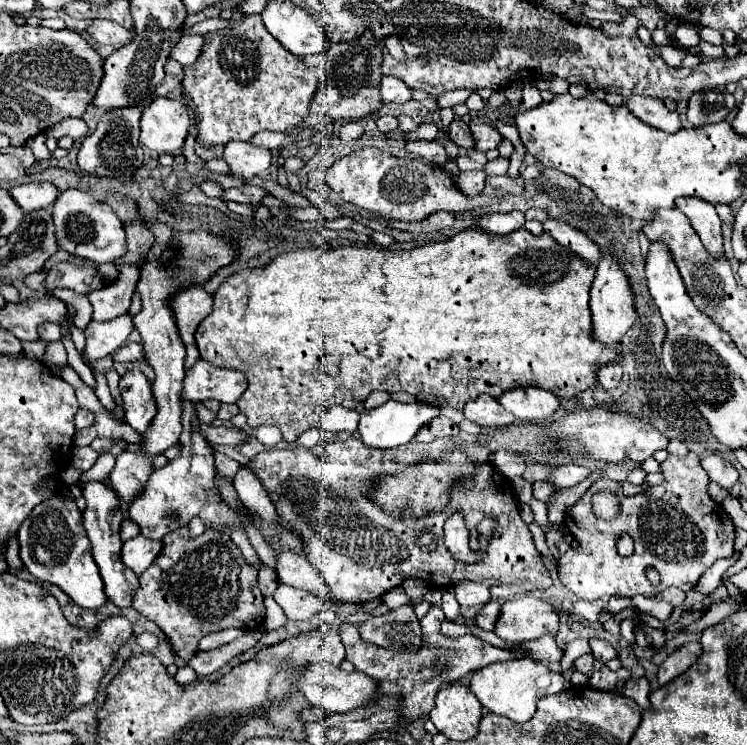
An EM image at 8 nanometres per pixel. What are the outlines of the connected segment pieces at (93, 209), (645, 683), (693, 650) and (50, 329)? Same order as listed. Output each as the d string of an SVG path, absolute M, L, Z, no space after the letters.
M70 189L60 193L54 203L52 221L56 227L58 247L68 251L70 255L84 257L94 263L110 263L126 253L126 235L122 229L122 221L116 217L114 209L84 191Z
M646 677L630 679L620 693L630 697L630 699L634 699L642 709L650 709L652 707L652 703L650 703L650 681Z
M692 641L680 647L678 651L674 651L672 655L668 655L668 659L658 669L658 683L666 685L674 681L680 673L688 671L698 661L700 653L702 653L702 645L698 641Z
M44 323L44 325L40 325L40 329L38 329L38 335L40 335L40 339L42 341L58 341L62 335L60 335L60 325L58 323Z

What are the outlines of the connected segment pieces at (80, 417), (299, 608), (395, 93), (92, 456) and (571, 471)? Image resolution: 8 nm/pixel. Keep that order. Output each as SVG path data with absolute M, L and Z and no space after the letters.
M80 409L74 417L76 421L76 429L84 429L84 427L90 427L94 423L94 413L88 411L88 409Z
M280 583L278 589L274 591L274 601L282 607L282 611L286 613L288 619L296 619L296 621L310 619L312 615L316 615L318 611L324 609L324 601L320 601L318 597L314 597L302 589L284 585L284 583Z
M384 77L380 81L380 97L382 103L406 103L410 99L410 89L396 77Z
M74 447L70 453L70 463L80 469L80 471L88 471L98 459L98 453L92 451L90 447Z
M560 465L560 467L548 467L548 481L556 489L570 489L576 483L580 483L584 477L590 475L590 469L578 467L578 465Z

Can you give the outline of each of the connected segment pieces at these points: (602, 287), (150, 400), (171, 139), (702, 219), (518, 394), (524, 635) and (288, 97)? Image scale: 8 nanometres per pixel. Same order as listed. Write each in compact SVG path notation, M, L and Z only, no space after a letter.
M602 257L596 269L596 277L590 289L590 311L592 311L592 339L608 347L618 347L620 339L636 319L630 283L624 277L624 271L618 267L618 263L612 257Z
M128 371L120 379L120 393L126 407L124 421L138 433L146 433L156 417L156 399L152 397L152 385L140 371Z
M156 97L142 111L140 143L158 153L172 155L172 151L184 145L188 127L190 127L188 109L180 101Z
M680 197L676 199L676 207L690 219L708 253L712 253L712 257L722 257L722 219L718 217L714 205L696 197Z
M526 387L526 389L510 389L498 397L500 405L510 411L520 421L546 421L560 405L560 399L544 389Z
M538 597L506 601L500 609L494 633L504 641L532 641L546 633L556 635L558 615Z
M244 14L242 21L228 29L204 35L204 47L196 63L184 67L184 97L196 111L196 127L204 145L226 145L228 141L248 141L258 131L286 131L306 115L318 89L316 69L308 69L300 57L288 53L264 27L259 14Z

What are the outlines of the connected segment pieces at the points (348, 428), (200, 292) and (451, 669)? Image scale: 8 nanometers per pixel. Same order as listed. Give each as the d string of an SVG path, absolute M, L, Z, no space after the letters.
M334 405L326 411L326 427L322 427L322 429L330 431L330 433L338 433L338 431L354 433L356 427L358 427L356 409L348 409L344 405Z
M194 285L192 289L180 289L176 297L172 297L172 313L176 313L176 327L180 329L180 339L186 345L184 367L190 369L198 361L198 349L194 343L194 331L198 323L210 313L212 297L204 291L202 285Z
M430 607L428 613L420 619L422 627L422 645L414 653L388 653L386 649L380 649L372 643L366 643L366 651L346 651L346 659L356 667L356 671L366 673L374 681L378 681L376 699L384 699L390 695L396 695L402 699L400 703L400 719L402 721L418 721L430 713L434 707L434 699L438 689L444 683L458 681L466 677L468 673L502 661L514 661L526 657L522 651L508 651L498 649L476 635L464 635L458 639L450 639L440 633L440 623L444 621L444 613L440 607Z

